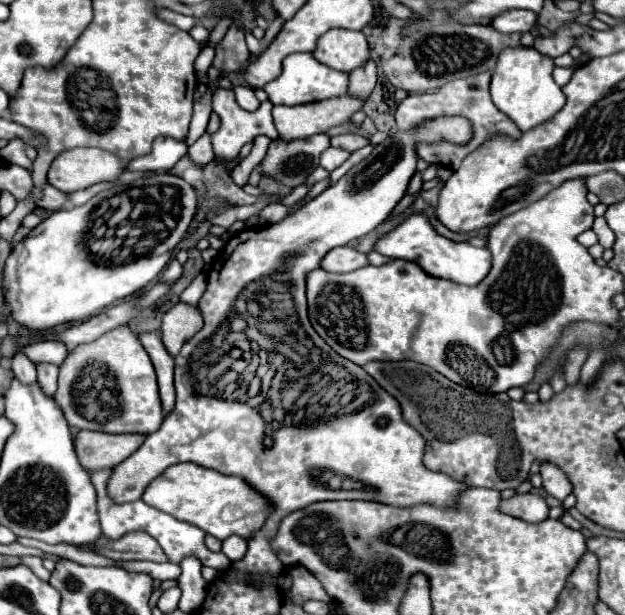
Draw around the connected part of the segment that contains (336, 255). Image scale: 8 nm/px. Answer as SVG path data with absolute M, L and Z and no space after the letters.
M338 246L338 248L332 248L322 258L320 268L326 270L326 272L350 272L350 270L362 268L366 264L368 264L366 254L356 252L356 250L348 248L348 246Z

